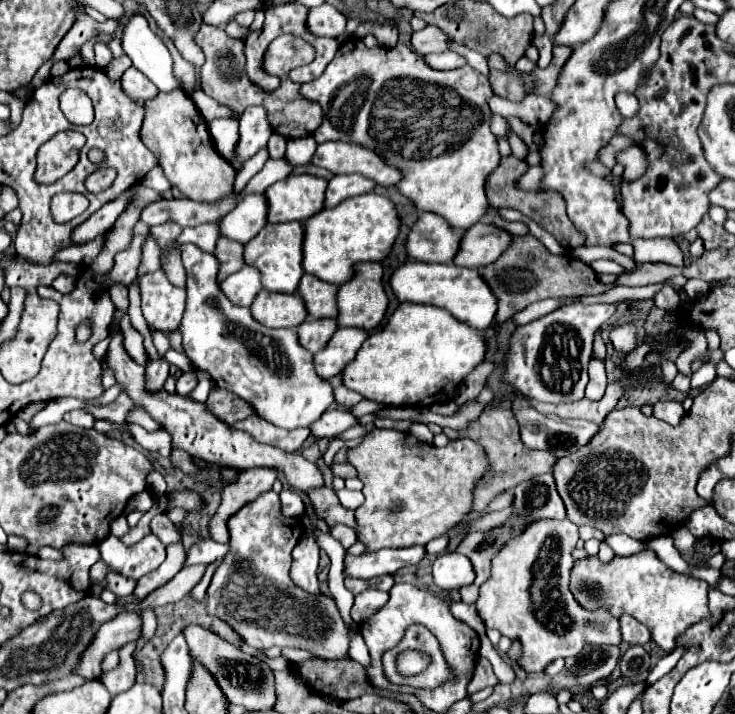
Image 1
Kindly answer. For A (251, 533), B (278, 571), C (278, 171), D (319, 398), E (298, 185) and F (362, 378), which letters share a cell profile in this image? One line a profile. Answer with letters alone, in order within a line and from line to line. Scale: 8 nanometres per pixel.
A B
C
D
E
F

